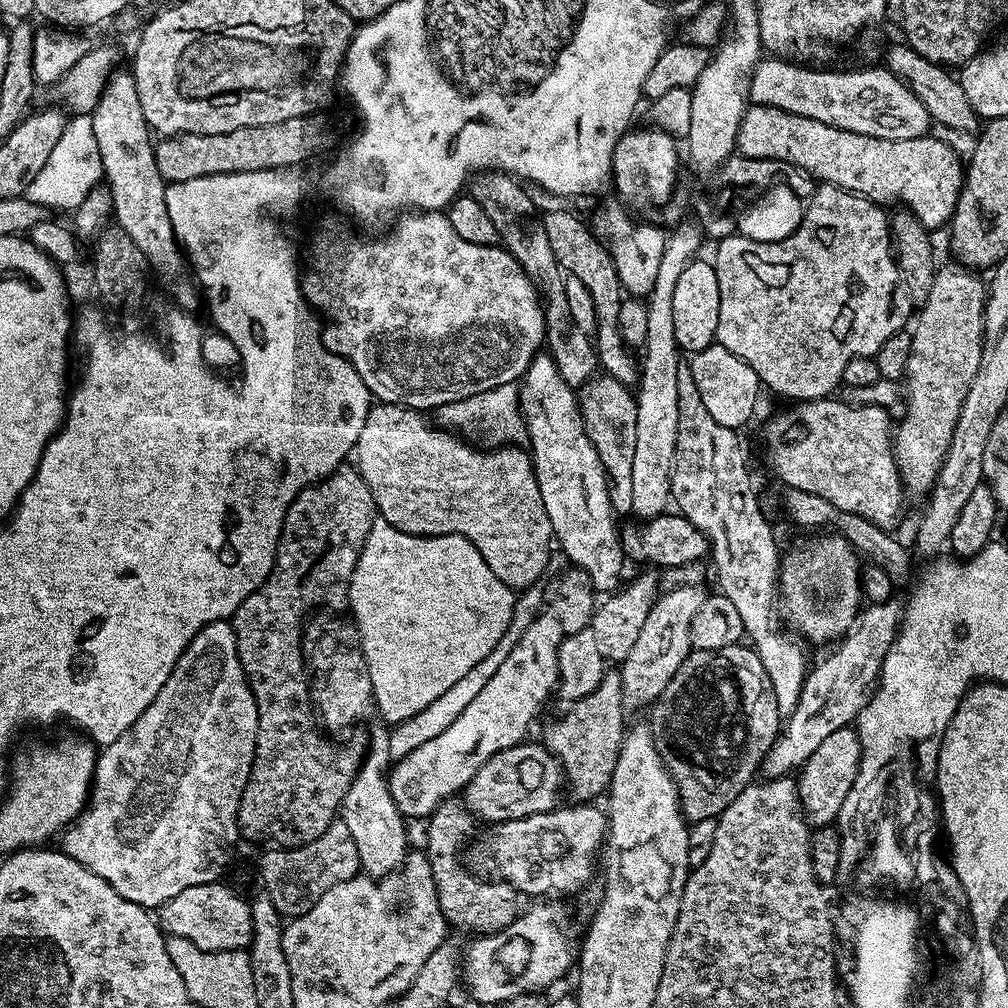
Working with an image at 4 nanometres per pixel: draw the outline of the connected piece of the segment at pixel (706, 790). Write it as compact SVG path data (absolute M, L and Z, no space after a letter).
M743 643L731 644L722 650L695 650L688 653L686 662L670 678L666 690L651 705L652 741L664 763L664 769L672 775L680 795L680 812L689 822L715 821L757 779L764 755L772 749L772 743L782 731L782 717L778 698L774 698L774 686L766 666L762 666L756 649Z

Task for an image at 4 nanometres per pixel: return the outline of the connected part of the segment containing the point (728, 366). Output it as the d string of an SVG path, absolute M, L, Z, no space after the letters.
M713 343L701 352L691 353L690 367L694 374L694 384L698 386L698 394L702 394L702 402L714 422L727 428L737 430L756 412L756 397L762 393L762 385L758 374L738 354L730 354L726 346Z

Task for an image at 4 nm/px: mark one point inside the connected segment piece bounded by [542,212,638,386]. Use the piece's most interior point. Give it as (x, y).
(578, 250)

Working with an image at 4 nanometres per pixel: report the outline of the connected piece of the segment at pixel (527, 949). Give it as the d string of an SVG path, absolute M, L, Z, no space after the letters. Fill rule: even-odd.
M546 900L543 902L536 902L536 904L530 907L525 913L524 911L517 915L517 918L514 922L510 924L509 927L504 928L502 931L493 932L493 933L485 933L475 937L468 948L466 946L463 958L462 958L462 984L463 987L467 987L469 992L469 997L473 1000L476 1000L482 1006L488 1006L488 1004L497 1004L501 1005L505 1002L509 1002L515 997L519 997L528 993L537 993L544 992L545 989L554 985L556 981L562 979L571 968L575 965L575 962L578 958L578 932L576 936L576 932L574 930L574 922L572 920L572 916L569 910L560 902L550 902L551 900Z

